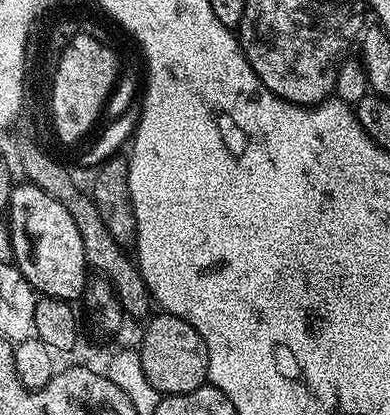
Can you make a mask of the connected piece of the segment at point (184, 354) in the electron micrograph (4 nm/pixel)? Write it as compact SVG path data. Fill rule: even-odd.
M164 311L158 314L148 320L149 325L138 348L147 381L155 387L157 393L164 396L197 390L199 386L206 384L209 375L206 341L186 320Z

